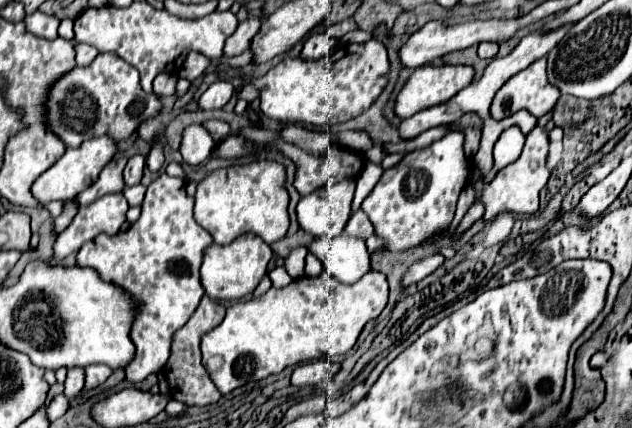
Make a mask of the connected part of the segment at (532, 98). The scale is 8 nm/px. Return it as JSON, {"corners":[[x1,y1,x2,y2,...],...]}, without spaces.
{"corners":[[546,57,530,63,510,79,512,81,508,81,492,101,492,119,504,119,518,109,528,109,534,117,542,117,556,105,560,97,558,87,548,83]]}

